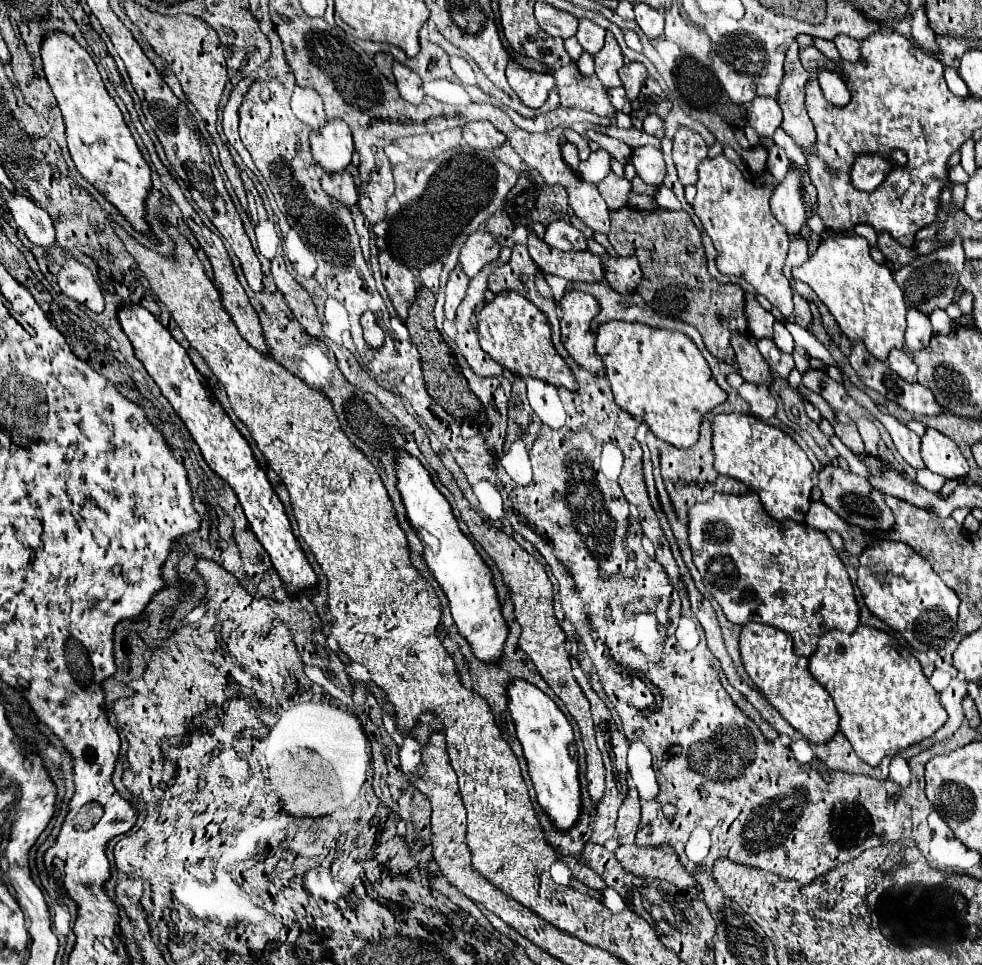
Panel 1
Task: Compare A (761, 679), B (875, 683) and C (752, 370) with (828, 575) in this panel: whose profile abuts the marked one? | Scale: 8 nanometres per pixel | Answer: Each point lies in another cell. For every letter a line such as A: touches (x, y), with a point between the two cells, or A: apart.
A: touches (783, 631)
B: touches (828, 631)
C: apart

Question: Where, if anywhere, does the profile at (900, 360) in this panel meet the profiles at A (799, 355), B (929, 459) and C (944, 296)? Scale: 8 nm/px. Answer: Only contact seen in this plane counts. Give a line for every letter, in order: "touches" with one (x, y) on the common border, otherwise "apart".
A: apart
B: apart
C: apart

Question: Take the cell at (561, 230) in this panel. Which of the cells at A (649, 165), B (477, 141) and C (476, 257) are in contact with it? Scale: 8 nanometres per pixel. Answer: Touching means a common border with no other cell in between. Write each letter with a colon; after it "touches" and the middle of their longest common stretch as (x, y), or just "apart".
A: apart
B: apart
C: apart

